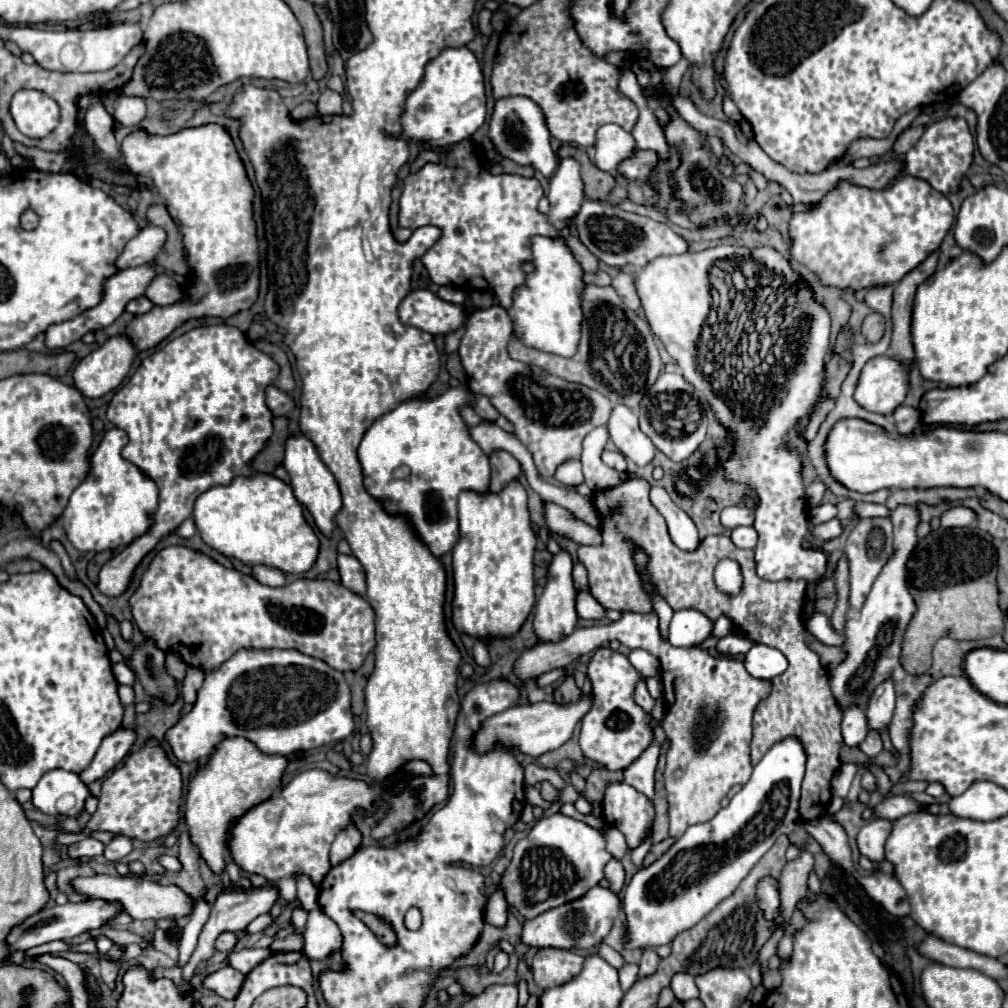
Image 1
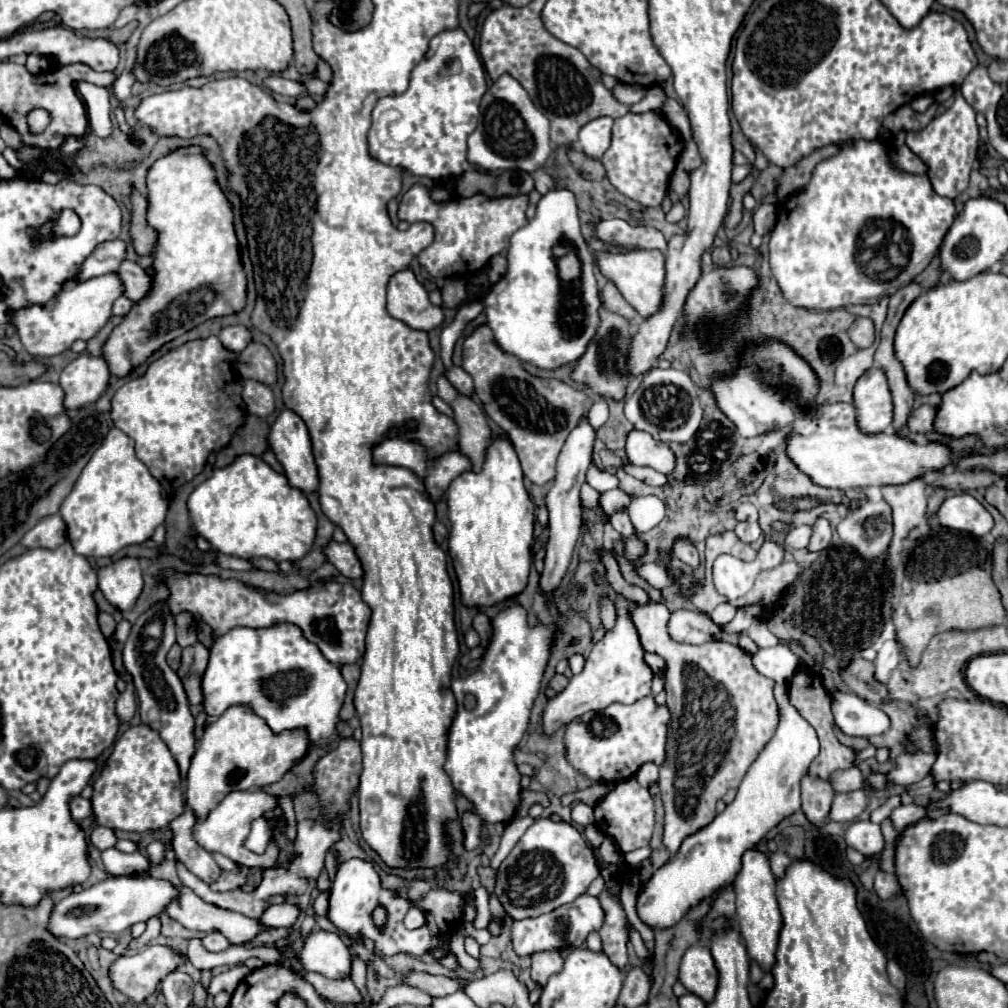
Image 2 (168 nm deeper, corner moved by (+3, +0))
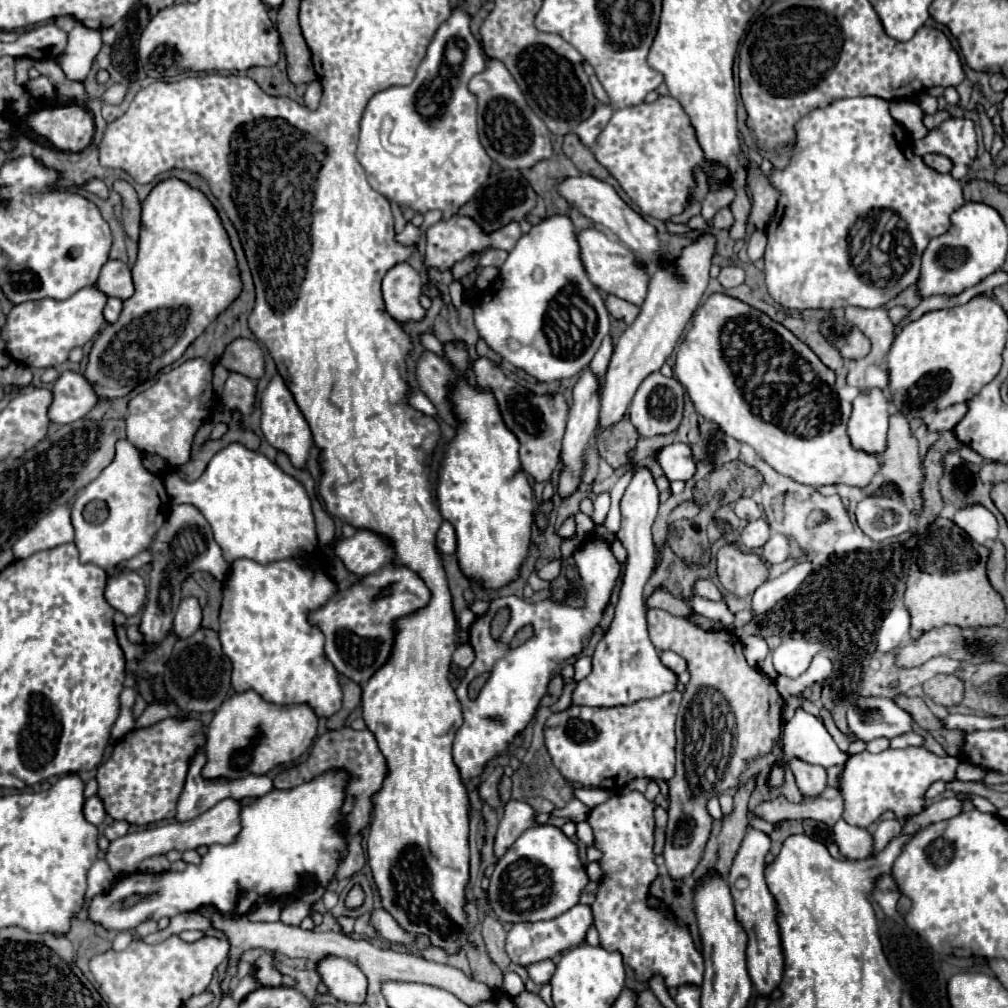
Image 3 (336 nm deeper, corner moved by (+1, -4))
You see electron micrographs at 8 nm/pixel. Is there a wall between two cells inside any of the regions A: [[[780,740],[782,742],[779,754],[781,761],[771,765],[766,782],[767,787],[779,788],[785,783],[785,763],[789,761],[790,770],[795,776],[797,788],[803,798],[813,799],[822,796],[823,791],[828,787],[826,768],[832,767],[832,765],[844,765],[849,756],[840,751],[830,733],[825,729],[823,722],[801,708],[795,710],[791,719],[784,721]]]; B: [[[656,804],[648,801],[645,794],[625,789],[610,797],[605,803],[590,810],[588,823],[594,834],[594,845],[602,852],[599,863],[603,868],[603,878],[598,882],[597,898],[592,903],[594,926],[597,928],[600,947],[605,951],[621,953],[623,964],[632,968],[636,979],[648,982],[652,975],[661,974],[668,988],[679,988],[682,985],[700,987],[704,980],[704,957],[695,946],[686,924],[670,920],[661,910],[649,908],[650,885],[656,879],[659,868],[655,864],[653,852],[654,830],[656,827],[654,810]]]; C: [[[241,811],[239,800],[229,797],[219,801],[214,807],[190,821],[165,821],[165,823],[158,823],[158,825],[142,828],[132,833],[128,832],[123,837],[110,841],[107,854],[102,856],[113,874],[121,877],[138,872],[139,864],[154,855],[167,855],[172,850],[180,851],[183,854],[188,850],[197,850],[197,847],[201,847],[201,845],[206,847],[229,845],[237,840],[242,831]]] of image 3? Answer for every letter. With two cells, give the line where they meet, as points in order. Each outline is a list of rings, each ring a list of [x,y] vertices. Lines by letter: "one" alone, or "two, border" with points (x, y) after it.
A: two, border (790, 762), (793, 759), (800, 759), (825, 768)
B: one
C: one

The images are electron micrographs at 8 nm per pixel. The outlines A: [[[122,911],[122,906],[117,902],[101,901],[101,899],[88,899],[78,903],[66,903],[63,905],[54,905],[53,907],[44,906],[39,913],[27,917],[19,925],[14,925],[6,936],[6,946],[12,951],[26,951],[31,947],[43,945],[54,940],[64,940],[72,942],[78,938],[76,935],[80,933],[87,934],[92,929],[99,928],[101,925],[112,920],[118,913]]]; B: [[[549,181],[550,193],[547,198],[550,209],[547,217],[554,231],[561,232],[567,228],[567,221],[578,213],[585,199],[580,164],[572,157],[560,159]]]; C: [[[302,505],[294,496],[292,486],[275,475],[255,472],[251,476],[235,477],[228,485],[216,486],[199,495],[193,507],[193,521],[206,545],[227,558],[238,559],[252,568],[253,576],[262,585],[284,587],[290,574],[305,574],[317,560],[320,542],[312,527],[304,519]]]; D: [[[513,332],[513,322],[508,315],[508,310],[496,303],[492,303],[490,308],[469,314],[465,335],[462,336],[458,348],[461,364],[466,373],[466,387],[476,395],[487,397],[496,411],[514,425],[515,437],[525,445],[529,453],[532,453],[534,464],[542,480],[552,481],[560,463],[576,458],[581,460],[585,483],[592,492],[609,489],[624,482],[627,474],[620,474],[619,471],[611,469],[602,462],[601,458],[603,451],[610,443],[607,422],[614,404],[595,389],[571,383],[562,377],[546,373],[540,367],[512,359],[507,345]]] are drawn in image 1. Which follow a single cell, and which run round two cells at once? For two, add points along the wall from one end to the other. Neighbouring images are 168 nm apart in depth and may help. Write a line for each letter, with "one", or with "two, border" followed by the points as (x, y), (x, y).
A: one
B: one
C: two, border (251, 566), (265, 564), (278, 568), (286, 576)
D: two, border (606, 426), (596, 426), (583, 437), (579, 458)

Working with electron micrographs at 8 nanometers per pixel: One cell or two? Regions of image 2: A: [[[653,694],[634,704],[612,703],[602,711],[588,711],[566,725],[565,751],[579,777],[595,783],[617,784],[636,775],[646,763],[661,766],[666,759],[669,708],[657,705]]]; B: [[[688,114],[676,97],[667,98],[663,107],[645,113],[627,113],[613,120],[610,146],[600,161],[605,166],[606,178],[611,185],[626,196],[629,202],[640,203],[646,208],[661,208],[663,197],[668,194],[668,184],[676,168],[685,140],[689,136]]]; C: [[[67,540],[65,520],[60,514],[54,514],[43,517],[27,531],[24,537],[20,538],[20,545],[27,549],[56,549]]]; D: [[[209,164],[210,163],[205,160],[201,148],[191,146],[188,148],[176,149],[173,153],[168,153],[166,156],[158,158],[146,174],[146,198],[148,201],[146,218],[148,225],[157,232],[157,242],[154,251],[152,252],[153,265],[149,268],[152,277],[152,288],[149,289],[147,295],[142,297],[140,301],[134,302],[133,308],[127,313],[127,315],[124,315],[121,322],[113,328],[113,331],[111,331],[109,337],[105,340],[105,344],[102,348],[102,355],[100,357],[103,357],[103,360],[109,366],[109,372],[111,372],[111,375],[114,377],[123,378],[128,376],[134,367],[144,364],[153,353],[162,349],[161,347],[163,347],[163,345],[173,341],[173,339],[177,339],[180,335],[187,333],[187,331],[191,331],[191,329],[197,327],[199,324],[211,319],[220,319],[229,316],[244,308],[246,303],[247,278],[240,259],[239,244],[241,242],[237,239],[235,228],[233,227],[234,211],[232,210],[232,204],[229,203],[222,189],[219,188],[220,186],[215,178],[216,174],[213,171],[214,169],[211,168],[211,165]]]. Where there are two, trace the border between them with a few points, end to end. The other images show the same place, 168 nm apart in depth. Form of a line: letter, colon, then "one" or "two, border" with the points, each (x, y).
A: one
B: two, border (660, 108), (665, 118), (683, 138)
C: one
D: one

